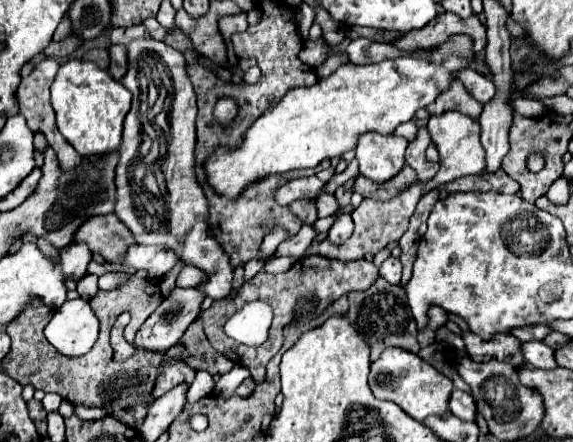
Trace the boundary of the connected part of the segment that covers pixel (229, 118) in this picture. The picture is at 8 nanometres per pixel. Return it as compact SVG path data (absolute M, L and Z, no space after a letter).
M220 97L214 105L214 119L216 123L220 123L222 127L226 127L228 123L232 123L238 115L238 103L236 99L230 97Z

